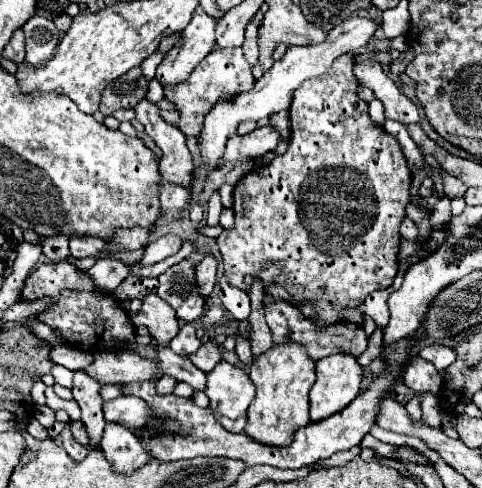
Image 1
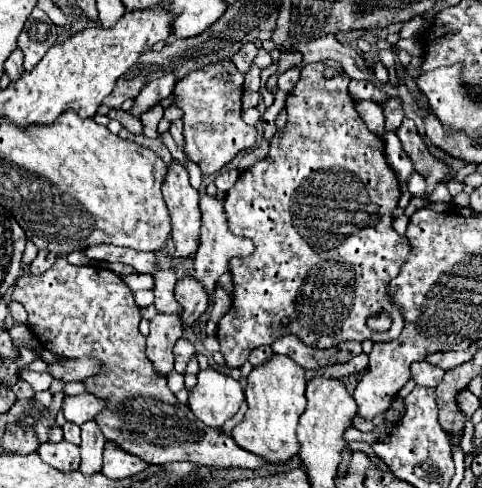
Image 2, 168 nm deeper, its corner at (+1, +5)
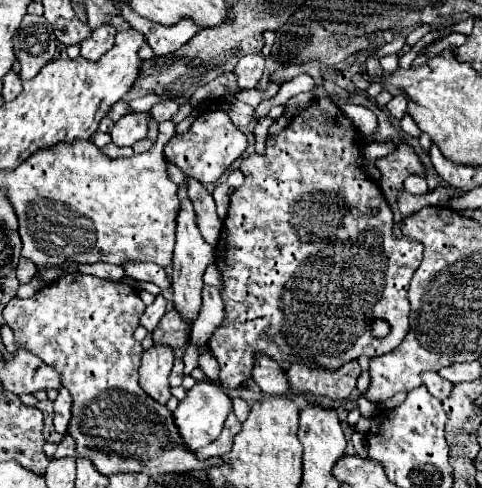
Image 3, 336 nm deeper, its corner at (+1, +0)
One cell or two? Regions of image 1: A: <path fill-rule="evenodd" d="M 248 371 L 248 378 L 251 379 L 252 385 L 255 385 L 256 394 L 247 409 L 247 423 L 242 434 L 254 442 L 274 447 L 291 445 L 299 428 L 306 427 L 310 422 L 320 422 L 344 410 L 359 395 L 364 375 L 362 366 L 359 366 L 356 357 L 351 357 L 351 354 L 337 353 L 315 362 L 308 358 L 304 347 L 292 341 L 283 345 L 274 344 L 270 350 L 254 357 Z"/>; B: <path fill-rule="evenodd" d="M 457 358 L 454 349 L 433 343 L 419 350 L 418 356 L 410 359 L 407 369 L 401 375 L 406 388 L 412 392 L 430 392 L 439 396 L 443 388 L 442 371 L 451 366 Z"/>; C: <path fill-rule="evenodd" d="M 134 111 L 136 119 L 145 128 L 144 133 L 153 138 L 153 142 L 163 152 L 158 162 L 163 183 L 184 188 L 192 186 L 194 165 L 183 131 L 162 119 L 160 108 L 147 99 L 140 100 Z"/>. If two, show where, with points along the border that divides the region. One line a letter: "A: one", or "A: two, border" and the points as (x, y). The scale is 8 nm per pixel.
A: two, border (316, 362), (314, 370), (315, 379), (307, 394), (308, 417), (310, 421)
B: two, border (417, 356), (427, 359), (441, 373)
C: one

